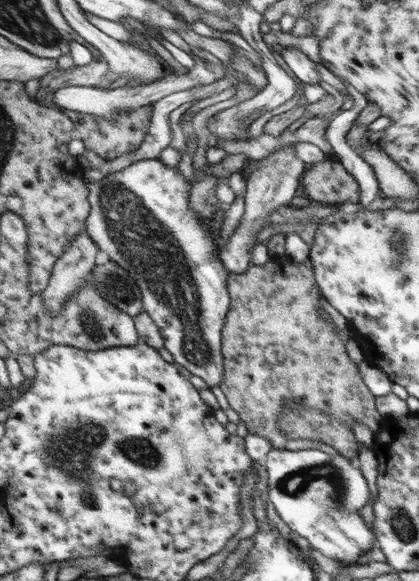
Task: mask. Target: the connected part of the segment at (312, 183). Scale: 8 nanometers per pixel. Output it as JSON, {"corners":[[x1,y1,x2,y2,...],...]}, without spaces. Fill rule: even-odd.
{"corners":[[325,158,322,162,312,163,303,174,302,184,307,200,317,200,326,205,344,204,346,202,358,203,360,198,360,187,356,180,341,164,340,161,333,161]]}

